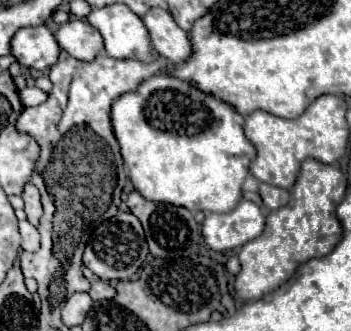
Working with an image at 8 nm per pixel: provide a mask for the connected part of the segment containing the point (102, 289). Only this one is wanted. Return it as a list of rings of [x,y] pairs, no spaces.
[[[98,280],[98,282],[92,284],[92,288],[90,288],[88,294],[92,296],[92,300],[110,300],[110,298],[114,298],[116,290],[114,290],[112,284],[108,284],[104,280]]]

